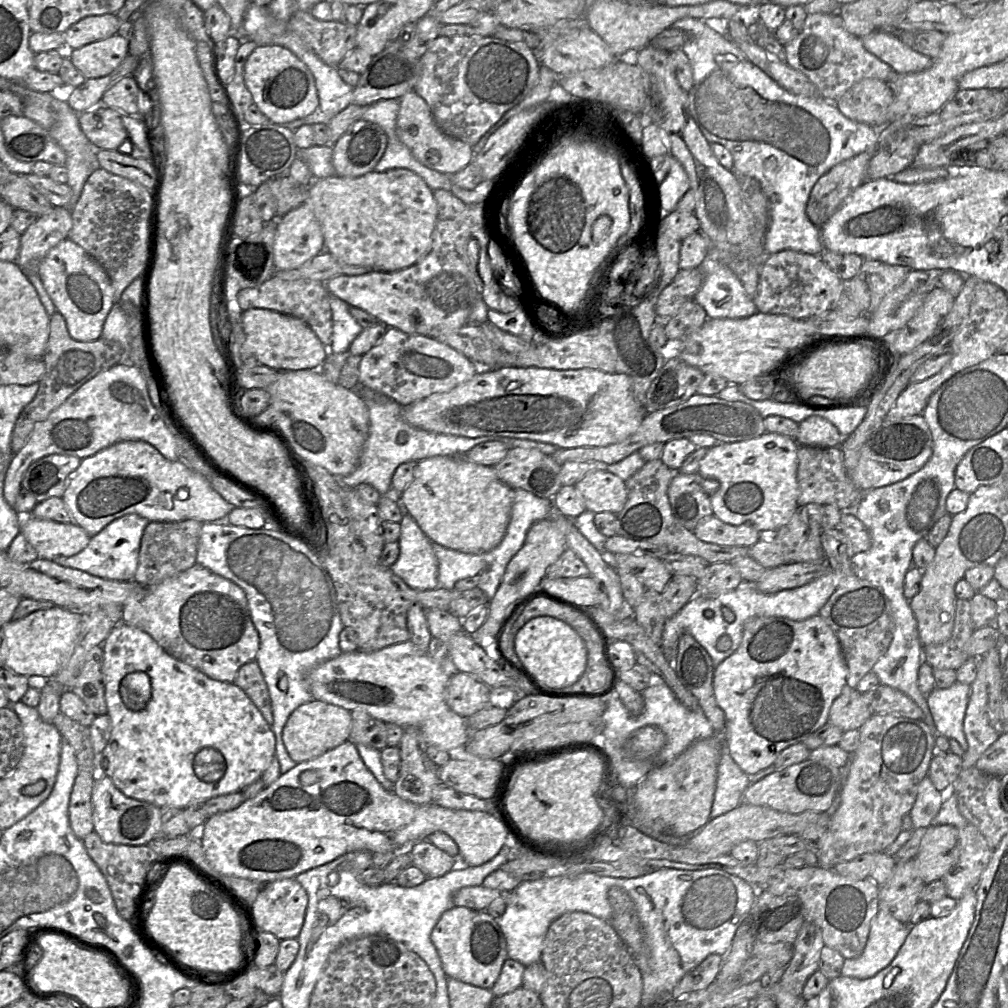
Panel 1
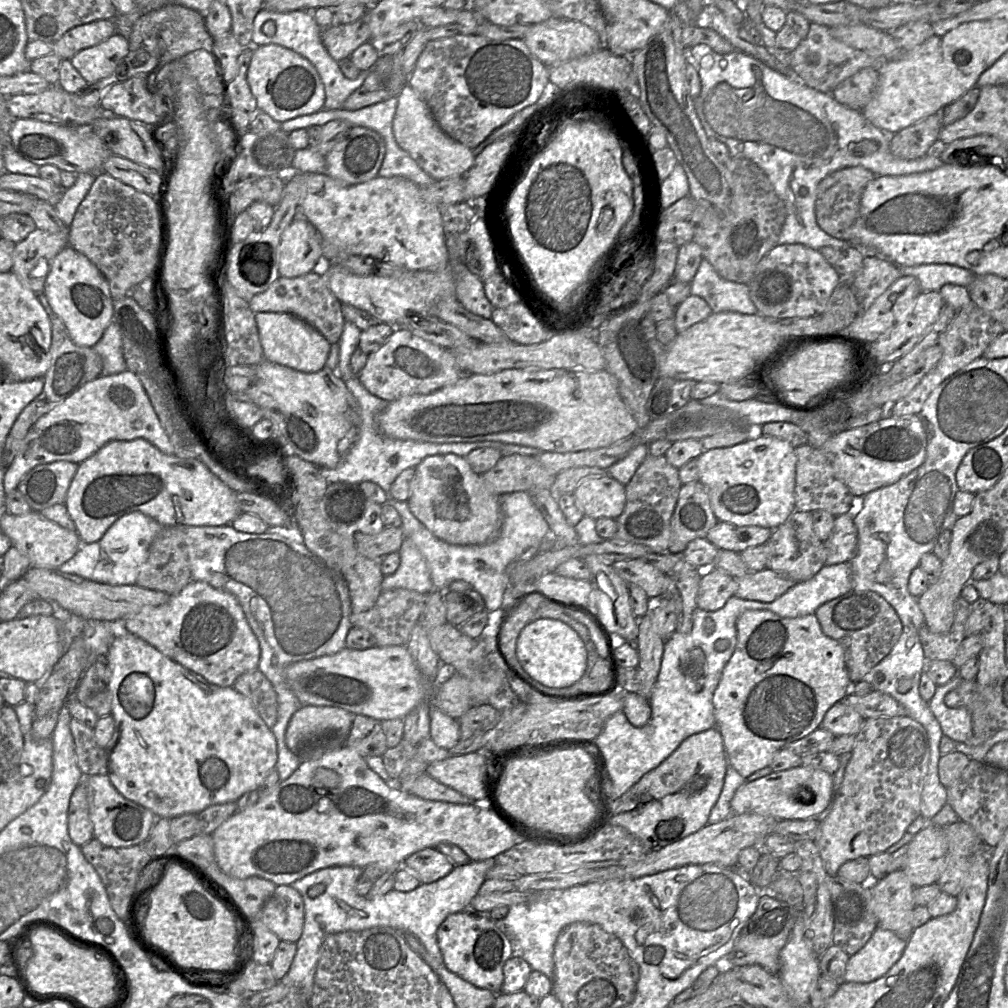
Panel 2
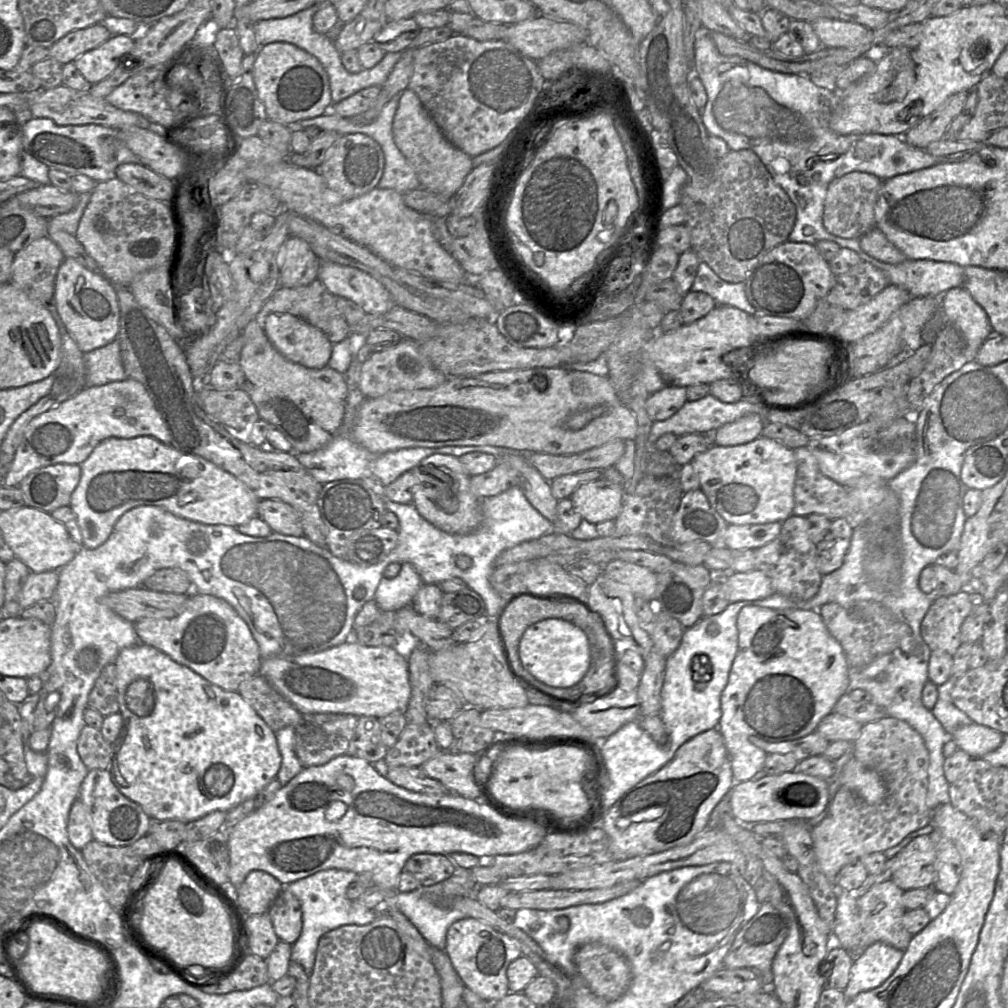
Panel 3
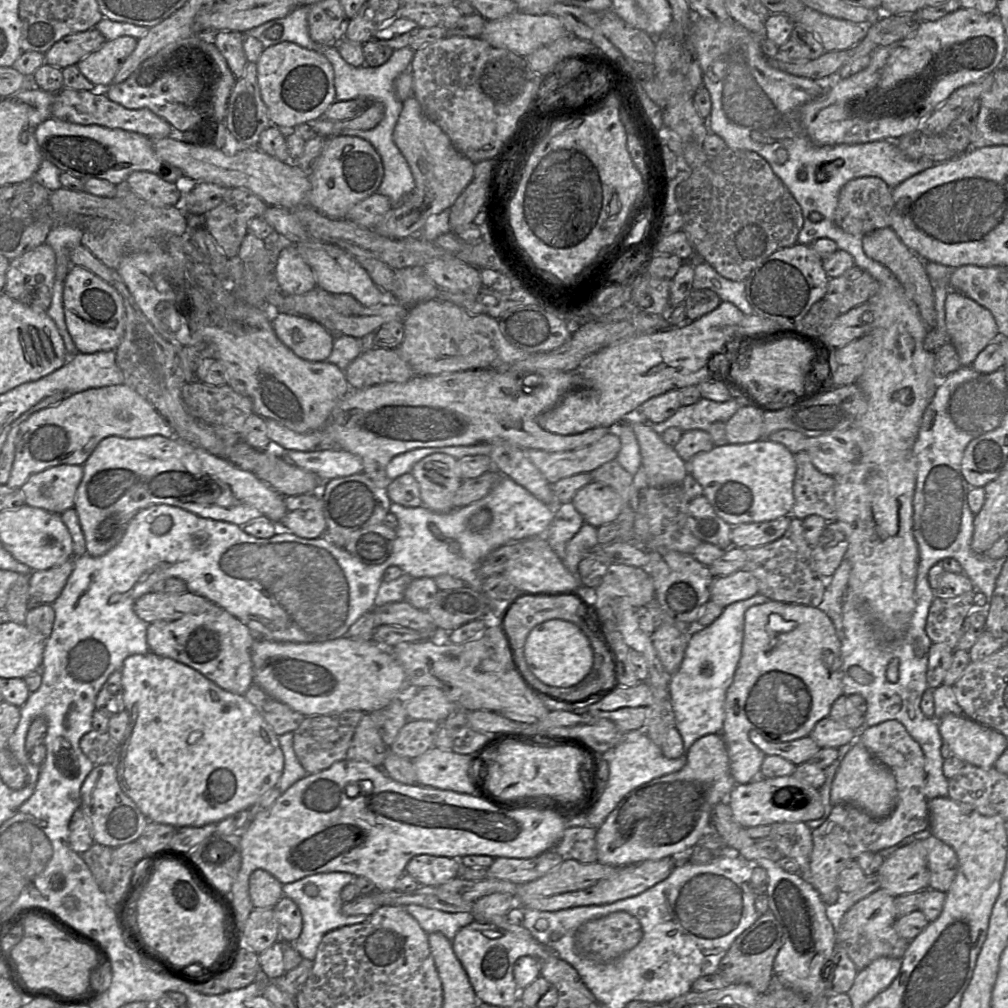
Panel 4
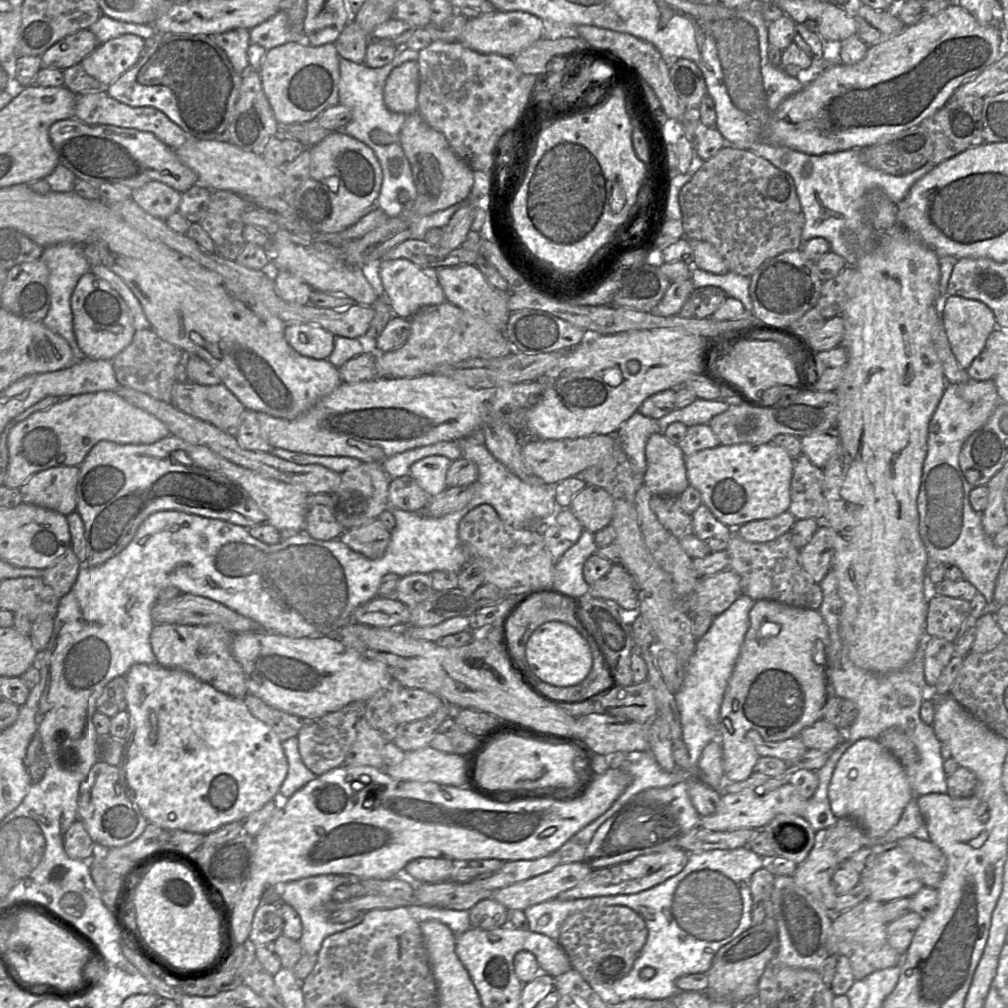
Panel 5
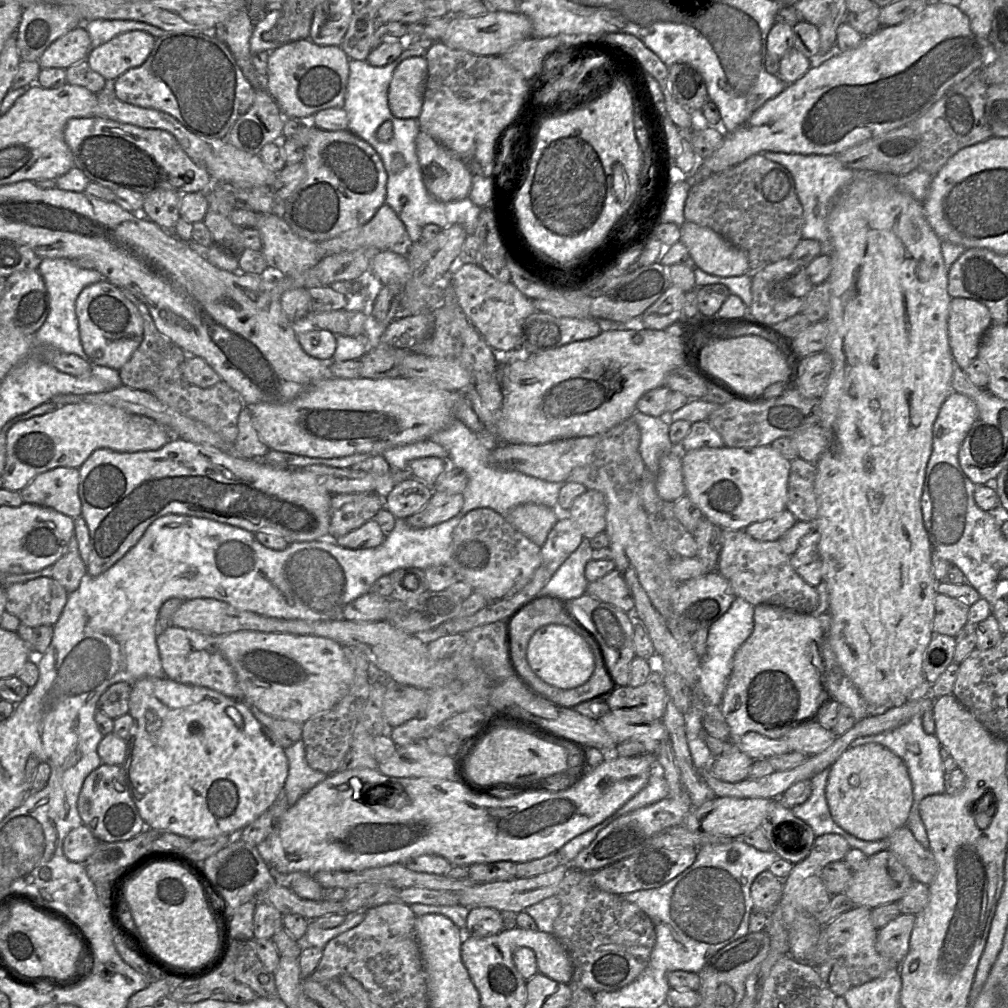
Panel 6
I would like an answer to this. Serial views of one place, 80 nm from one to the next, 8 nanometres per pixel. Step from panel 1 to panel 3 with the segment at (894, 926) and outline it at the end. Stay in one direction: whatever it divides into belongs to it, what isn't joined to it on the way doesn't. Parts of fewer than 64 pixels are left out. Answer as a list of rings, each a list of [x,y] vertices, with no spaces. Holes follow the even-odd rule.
[[[882,942],[870,945],[853,961],[849,982],[843,991],[846,999],[880,986],[896,970],[903,955],[902,950]]]

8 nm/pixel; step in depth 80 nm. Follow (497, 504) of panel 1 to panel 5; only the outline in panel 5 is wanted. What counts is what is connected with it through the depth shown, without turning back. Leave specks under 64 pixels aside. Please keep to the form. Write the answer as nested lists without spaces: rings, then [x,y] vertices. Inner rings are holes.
[[[431,455],[414,462],[410,475],[429,497],[433,497],[447,488],[446,474],[452,461],[446,456]]]

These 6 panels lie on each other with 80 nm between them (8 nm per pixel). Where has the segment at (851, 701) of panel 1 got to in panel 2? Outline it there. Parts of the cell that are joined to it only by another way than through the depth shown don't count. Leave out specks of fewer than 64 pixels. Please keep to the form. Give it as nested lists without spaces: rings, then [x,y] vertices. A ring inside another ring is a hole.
[[[838,701],[826,712],[821,727],[835,737],[856,735],[864,723],[864,718],[846,702]]]

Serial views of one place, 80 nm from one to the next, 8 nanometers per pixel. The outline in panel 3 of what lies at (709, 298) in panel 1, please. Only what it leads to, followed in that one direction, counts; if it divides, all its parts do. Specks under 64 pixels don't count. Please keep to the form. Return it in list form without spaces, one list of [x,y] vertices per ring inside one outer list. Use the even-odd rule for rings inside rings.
[[[701,261],[691,291],[705,292],[709,294],[717,305],[728,305],[736,307],[750,315],[757,310],[749,303],[745,283],[729,283],[722,280],[712,268]]]

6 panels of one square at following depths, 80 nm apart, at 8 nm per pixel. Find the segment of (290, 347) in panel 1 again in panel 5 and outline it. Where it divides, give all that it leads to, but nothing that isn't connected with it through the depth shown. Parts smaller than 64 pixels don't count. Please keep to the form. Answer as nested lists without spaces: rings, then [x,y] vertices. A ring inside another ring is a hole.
[[[286,323],[285,338],[299,354],[328,359],[334,348],[334,335],[326,329],[307,323]]]

